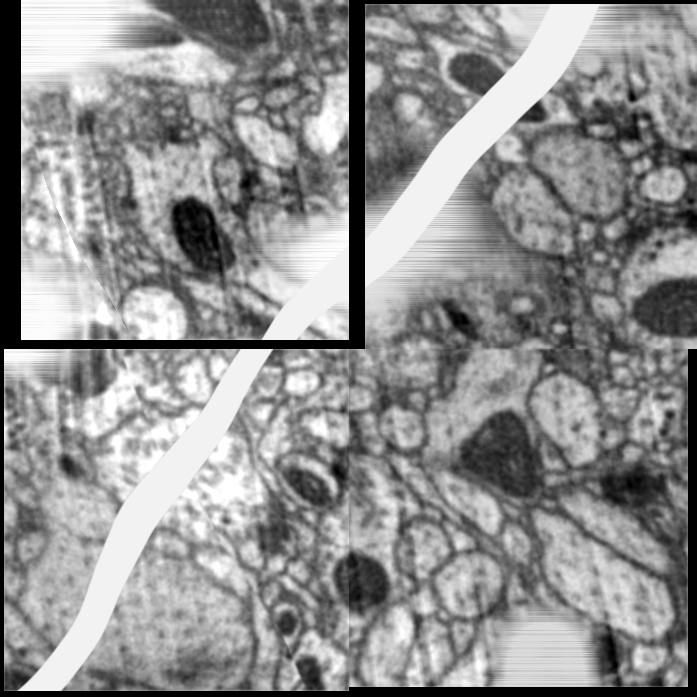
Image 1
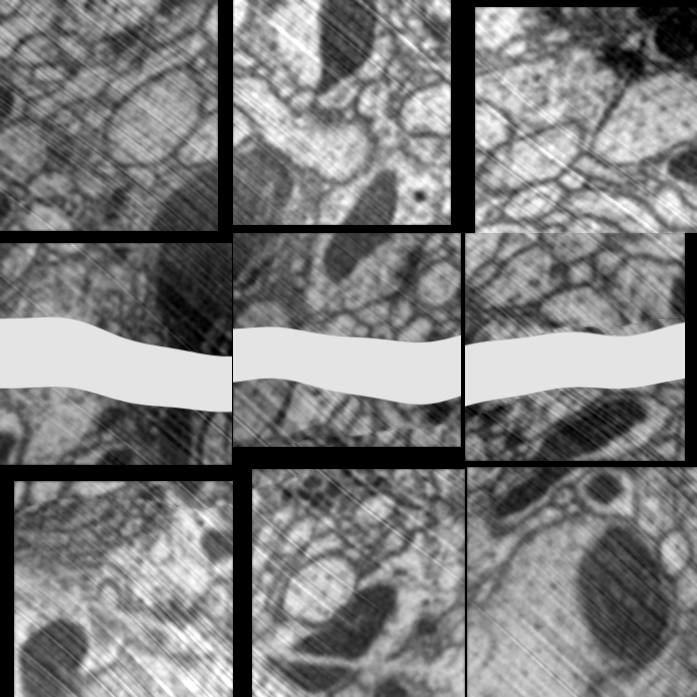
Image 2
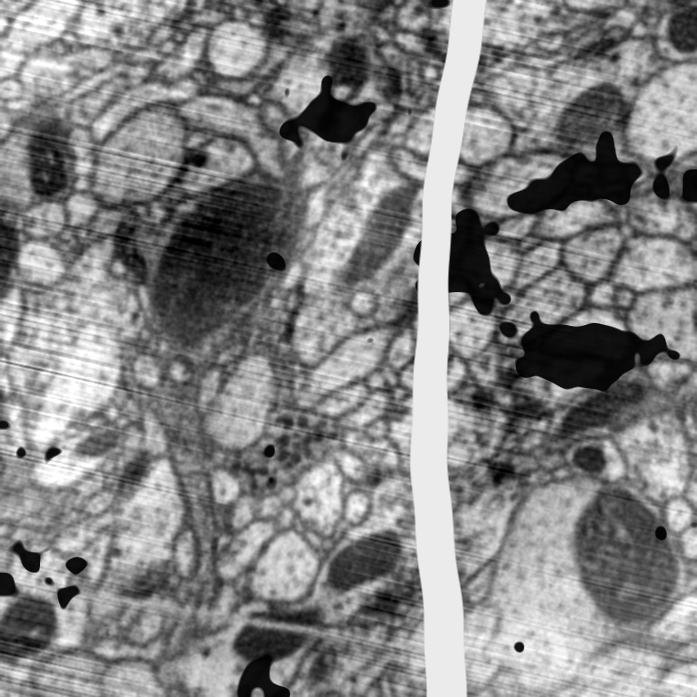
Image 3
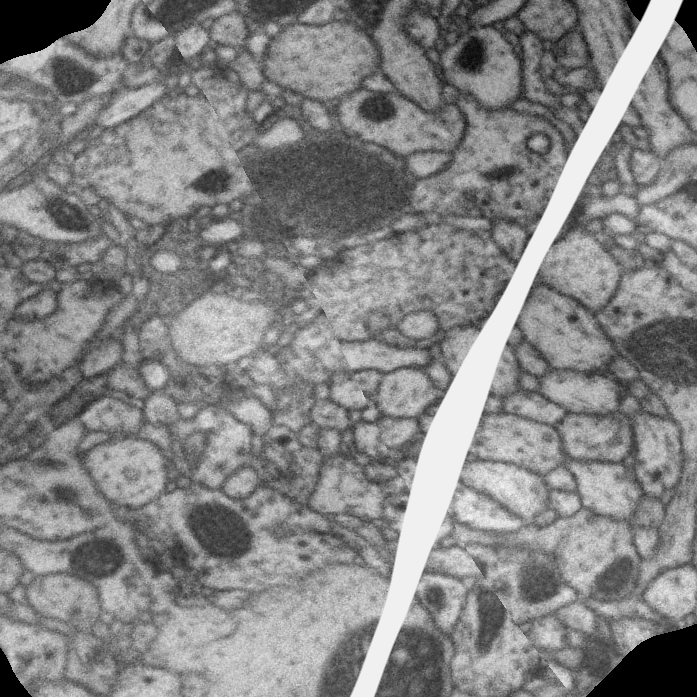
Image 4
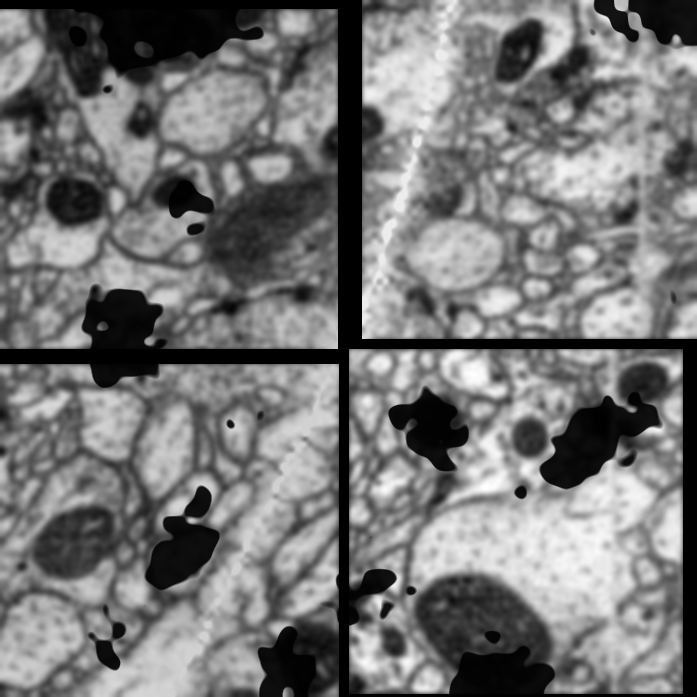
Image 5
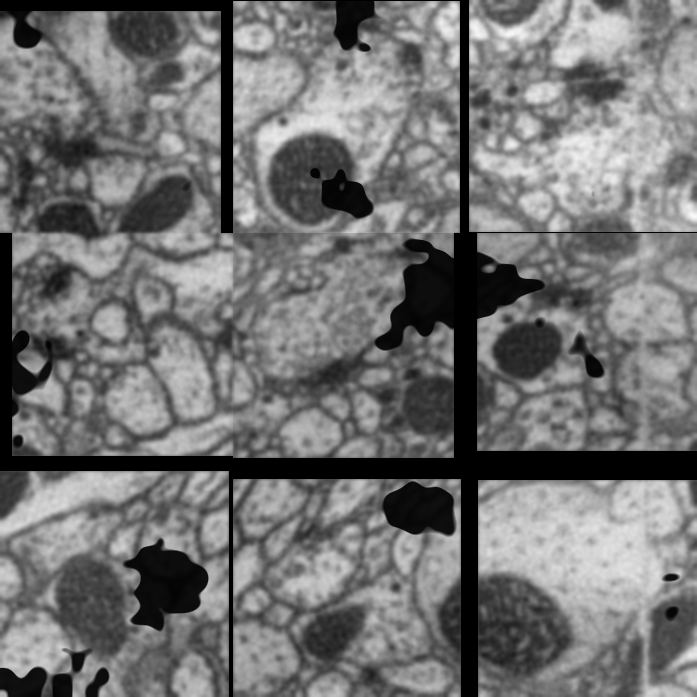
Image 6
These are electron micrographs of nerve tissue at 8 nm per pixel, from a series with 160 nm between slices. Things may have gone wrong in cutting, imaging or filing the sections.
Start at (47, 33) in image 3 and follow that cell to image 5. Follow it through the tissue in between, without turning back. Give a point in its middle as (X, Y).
(14, 70)

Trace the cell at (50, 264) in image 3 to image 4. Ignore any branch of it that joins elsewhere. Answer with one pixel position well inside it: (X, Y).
(190, 44)

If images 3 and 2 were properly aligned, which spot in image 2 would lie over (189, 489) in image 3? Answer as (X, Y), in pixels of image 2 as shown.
(218, 526)

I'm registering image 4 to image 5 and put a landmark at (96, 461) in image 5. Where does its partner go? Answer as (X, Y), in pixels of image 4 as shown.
(614, 293)

